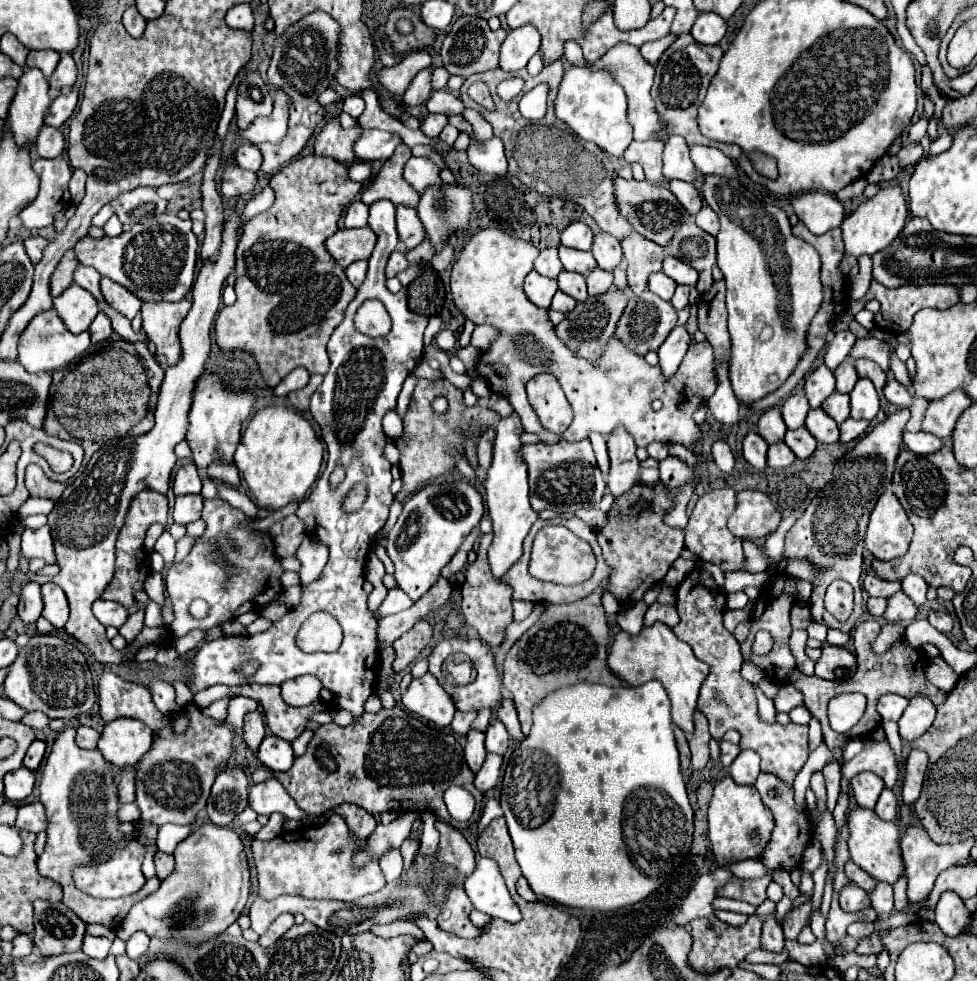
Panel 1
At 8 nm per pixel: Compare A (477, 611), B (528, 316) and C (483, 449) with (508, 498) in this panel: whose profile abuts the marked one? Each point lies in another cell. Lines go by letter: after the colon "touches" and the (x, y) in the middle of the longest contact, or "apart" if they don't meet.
A: touches (487, 559)
B: touches (520, 421)
C: touches (492, 449)

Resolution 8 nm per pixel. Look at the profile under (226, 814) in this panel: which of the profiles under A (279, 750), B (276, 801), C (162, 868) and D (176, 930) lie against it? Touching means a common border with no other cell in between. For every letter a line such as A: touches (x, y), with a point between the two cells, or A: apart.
A: apart
B: touches (248, 793)
C: apart
D: touches (219, 825)

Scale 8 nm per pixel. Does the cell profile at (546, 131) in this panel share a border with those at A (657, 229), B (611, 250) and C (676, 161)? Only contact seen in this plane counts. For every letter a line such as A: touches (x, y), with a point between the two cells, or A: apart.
A: touches (617, 205)
B: touches (611, 234)
C: apart

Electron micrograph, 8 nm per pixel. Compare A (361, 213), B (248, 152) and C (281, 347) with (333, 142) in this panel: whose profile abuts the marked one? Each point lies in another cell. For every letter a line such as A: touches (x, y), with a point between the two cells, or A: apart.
A: apart
B: apart
C: touches (328, 158)

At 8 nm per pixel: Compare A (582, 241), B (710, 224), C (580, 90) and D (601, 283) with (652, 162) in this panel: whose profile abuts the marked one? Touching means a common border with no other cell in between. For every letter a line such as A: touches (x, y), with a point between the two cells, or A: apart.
A: apart
B: apart
C: touches (626, 149)
D: apart

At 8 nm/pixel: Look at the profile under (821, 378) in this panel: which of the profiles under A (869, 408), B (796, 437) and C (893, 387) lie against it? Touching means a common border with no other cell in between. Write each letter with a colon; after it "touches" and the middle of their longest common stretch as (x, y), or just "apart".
A: apart
B: apart
C: apart

